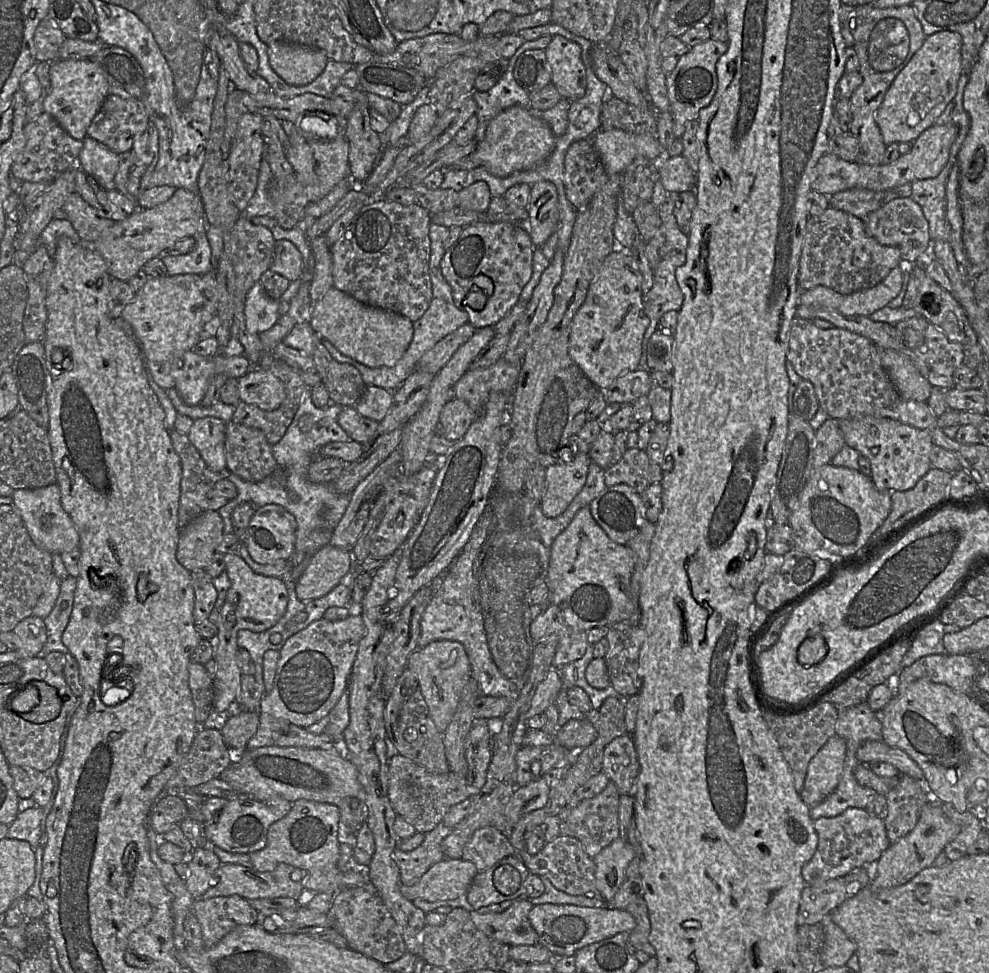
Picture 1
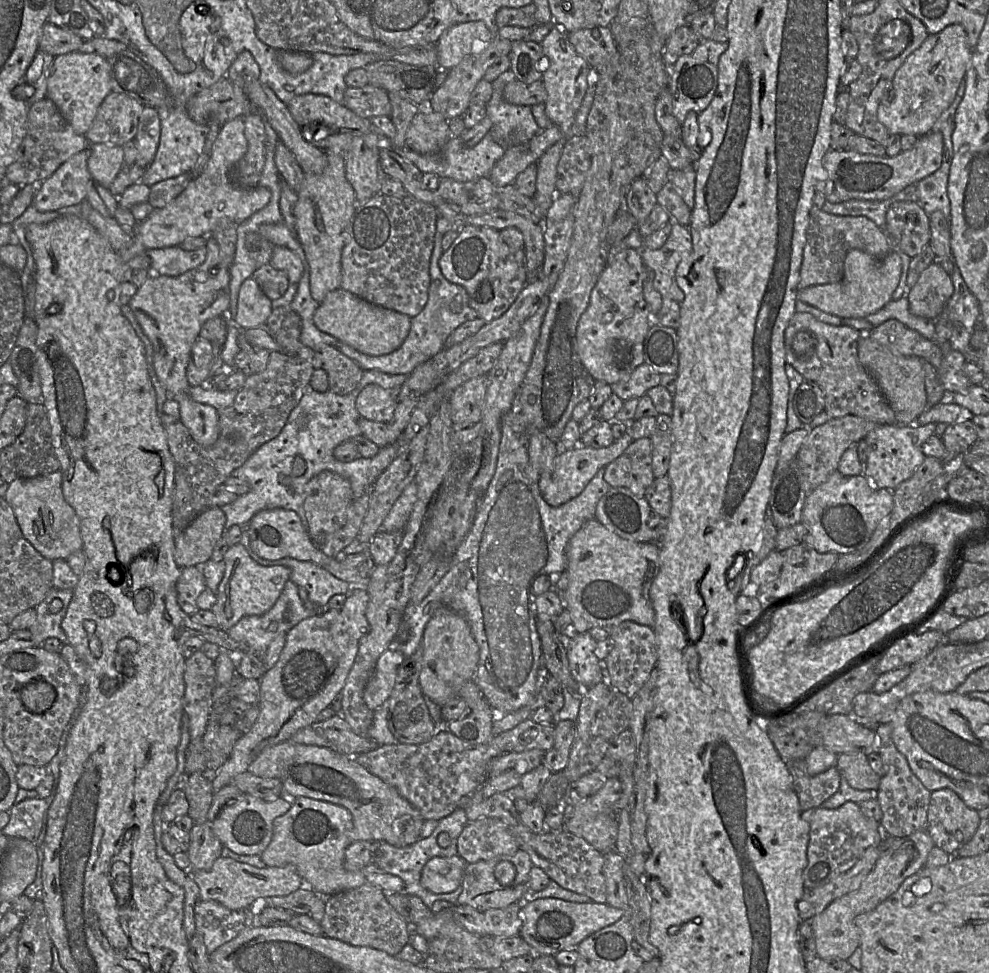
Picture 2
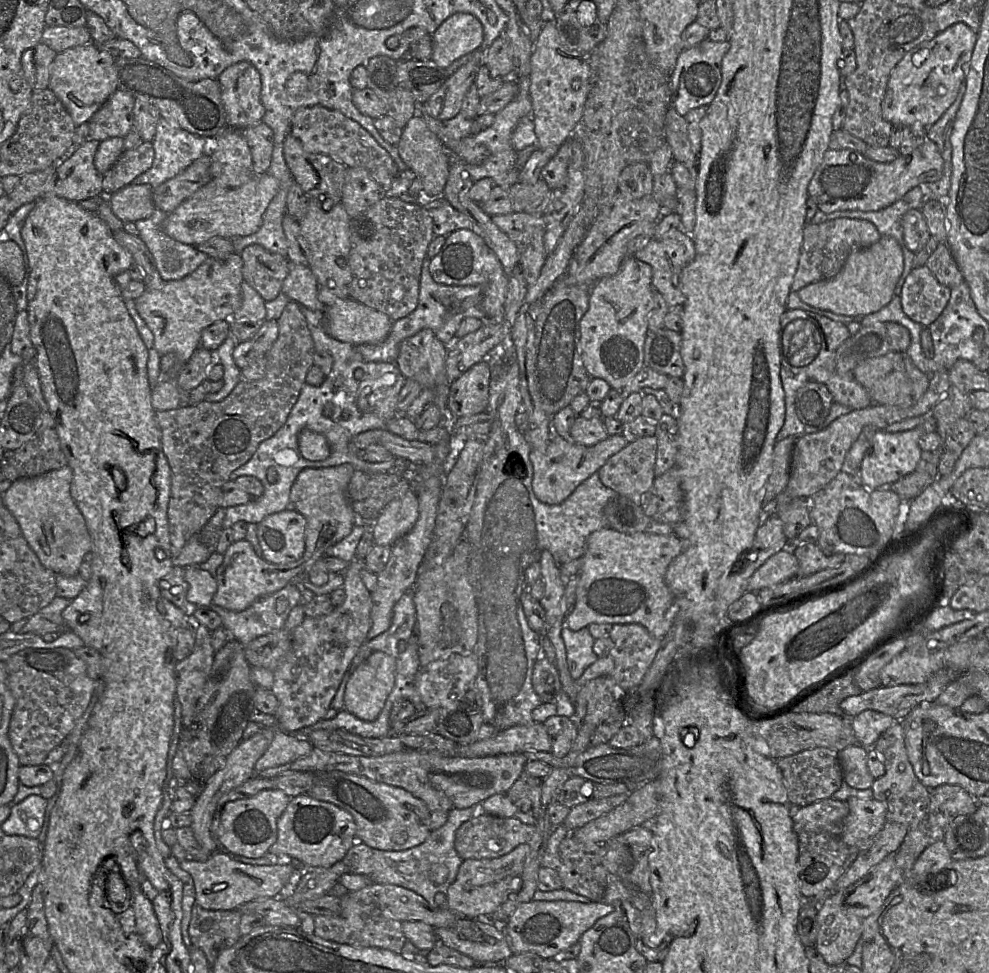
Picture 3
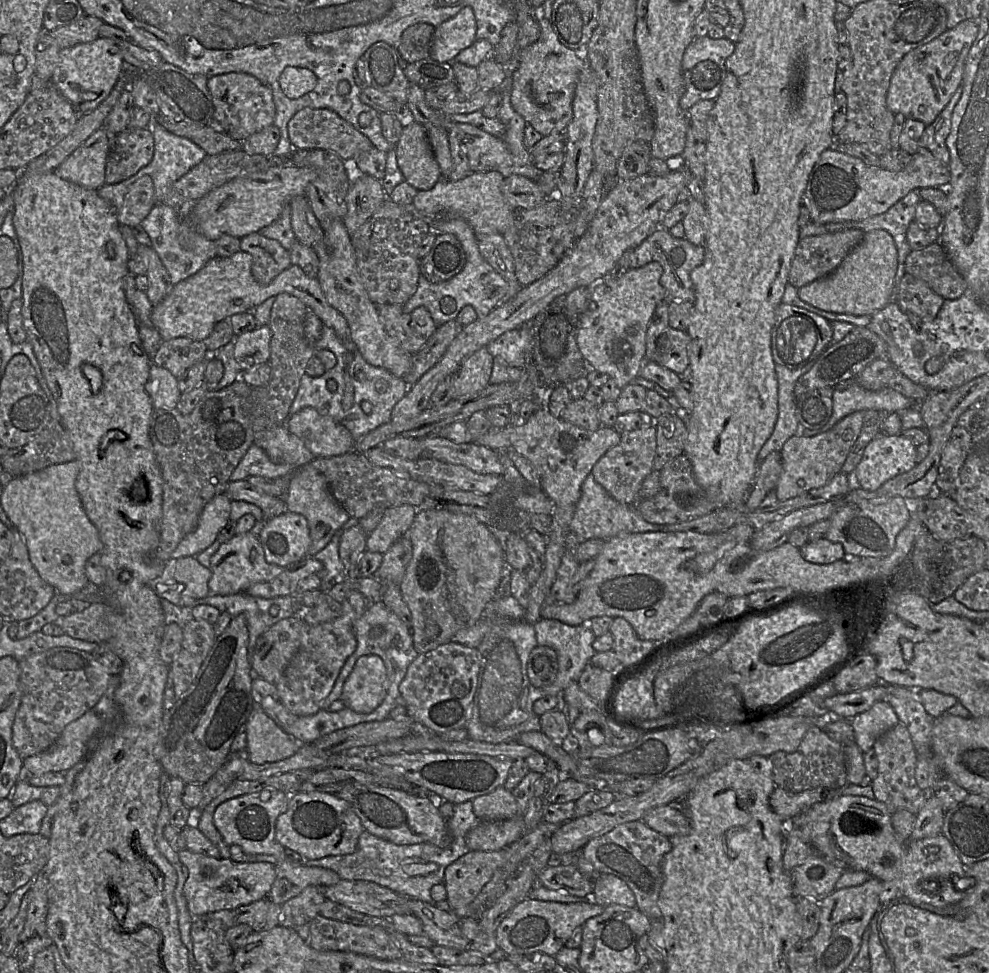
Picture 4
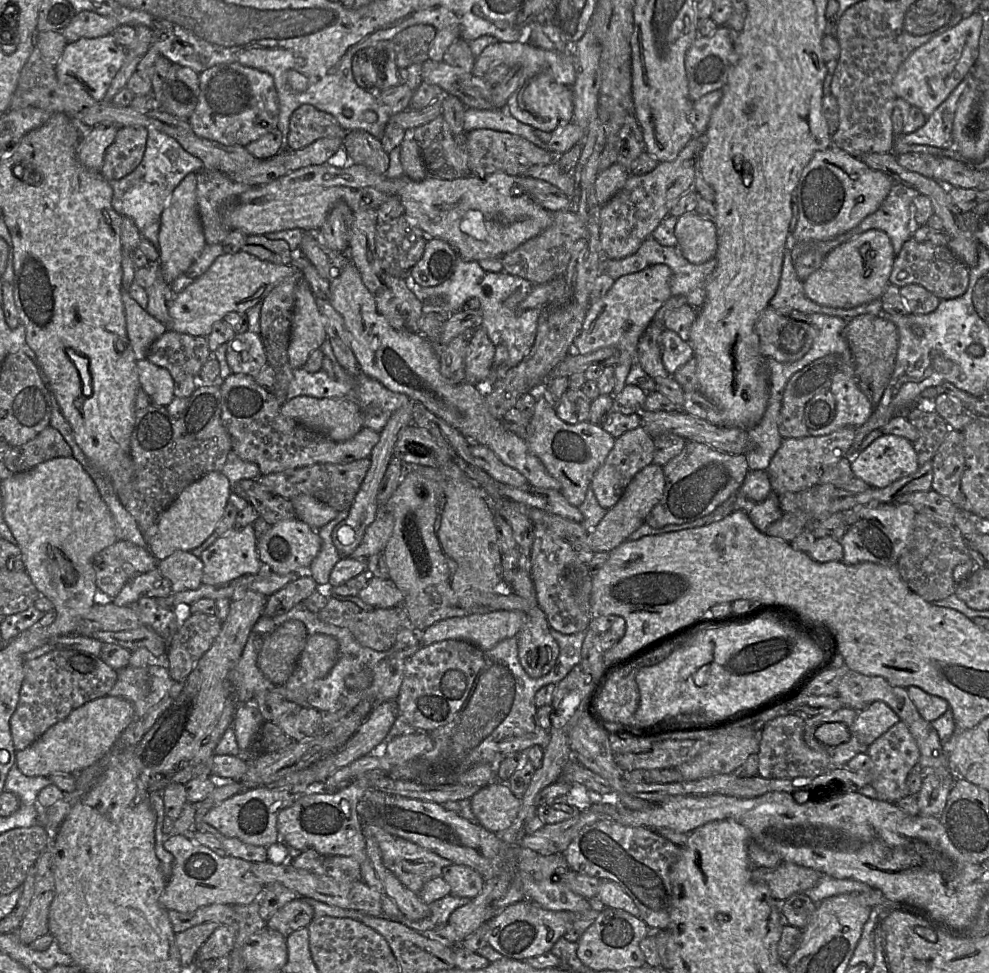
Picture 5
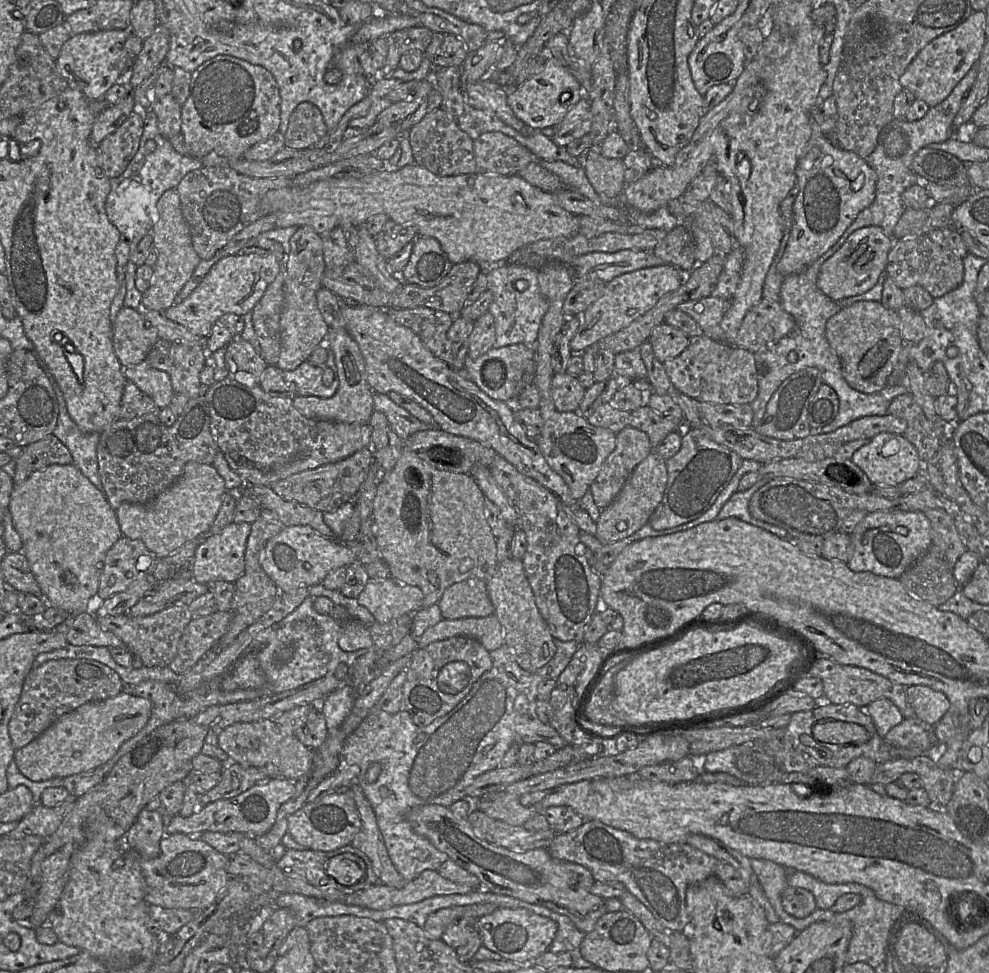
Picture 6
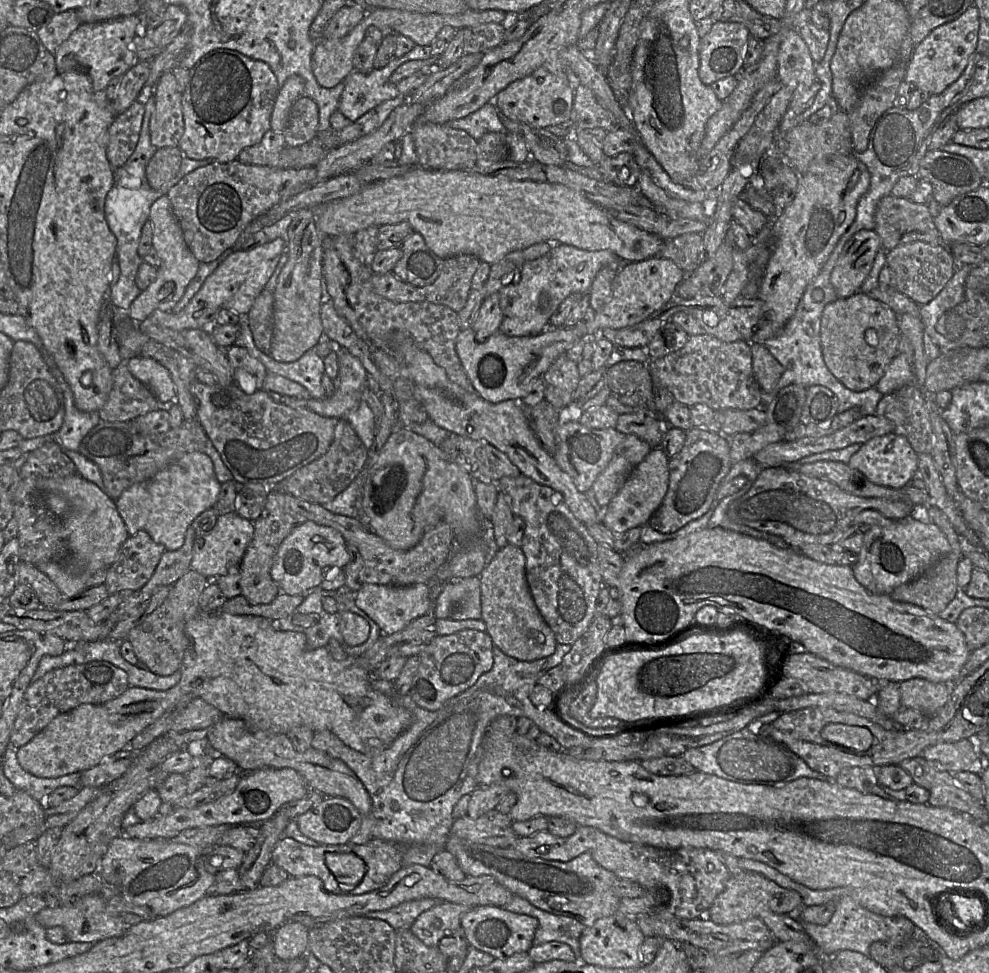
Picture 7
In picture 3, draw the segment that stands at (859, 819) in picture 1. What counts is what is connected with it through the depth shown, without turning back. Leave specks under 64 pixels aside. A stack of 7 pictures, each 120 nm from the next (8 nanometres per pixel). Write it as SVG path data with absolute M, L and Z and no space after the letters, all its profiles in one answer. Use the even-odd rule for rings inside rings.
M824 799L804 807L796 808L792 814L793 829L798 837L798 876L803 900L814 899L823 891L833 888L836 881L848 870L859 854L859 849L846 845L842 840L844 821L849 814L847 801Z

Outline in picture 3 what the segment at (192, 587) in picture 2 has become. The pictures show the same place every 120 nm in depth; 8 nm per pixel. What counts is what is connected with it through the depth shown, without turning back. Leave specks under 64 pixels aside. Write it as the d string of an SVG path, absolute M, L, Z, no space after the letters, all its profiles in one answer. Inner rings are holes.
M174 565L171 572L158 582L158 587L165 599L180 608L188 617L191 617L198 607L186 598L189 584L185 580L184 573L184 567Z

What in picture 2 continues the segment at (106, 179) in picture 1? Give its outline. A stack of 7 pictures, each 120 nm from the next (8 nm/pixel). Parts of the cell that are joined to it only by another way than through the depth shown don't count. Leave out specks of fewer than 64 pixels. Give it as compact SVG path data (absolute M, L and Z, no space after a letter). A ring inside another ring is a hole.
M108 143L89 145L88 170L94 181L108 189L124 167L124 150Z

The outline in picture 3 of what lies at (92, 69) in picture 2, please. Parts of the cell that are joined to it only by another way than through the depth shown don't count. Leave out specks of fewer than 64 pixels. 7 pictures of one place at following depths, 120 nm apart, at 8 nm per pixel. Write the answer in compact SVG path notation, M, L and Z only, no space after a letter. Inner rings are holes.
M94 42L57 53L50 65L49 89L63 103L76 127L87 123L117 90L115 58Z

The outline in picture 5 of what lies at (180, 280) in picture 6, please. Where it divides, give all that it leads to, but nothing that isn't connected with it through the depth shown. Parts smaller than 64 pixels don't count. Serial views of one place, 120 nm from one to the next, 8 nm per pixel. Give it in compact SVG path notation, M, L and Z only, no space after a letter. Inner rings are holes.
M191 172L173 190L160 216L158 265L160 275L169 285L188 270L206 245L198 213L196 187L197 172Z

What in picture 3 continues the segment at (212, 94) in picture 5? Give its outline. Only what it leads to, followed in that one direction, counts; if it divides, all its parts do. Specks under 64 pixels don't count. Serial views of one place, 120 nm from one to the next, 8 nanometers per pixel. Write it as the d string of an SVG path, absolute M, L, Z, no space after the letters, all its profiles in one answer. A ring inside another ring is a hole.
M248 61L227 67L217 78L225 111L226 127L243 131L262 122L261 78Z

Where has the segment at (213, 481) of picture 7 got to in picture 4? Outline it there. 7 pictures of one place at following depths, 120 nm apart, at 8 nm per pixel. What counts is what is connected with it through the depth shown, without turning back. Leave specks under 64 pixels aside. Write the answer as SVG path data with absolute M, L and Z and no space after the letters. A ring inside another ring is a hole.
M225 492L212 498L204 507L197 528L187 534L171 554L172 559L196 555L211 546L220 530L230 520L231 500Z

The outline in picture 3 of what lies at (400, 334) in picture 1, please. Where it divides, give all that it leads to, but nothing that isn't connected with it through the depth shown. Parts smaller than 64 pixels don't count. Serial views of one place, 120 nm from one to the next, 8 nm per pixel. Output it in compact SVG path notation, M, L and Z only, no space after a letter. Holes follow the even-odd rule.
M348 297L325 309L325 330L333 338L353 345L377 344L389 334L393 321L384 313Z

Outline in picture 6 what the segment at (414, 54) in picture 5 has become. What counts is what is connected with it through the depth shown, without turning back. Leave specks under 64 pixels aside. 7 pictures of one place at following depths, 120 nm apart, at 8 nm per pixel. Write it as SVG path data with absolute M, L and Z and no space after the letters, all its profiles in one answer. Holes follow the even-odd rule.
M424 26L410 27L394 31L386 36L388 52L381 69L381 77L399 66L402 54L410 50L424 52L433 36L432 30Z

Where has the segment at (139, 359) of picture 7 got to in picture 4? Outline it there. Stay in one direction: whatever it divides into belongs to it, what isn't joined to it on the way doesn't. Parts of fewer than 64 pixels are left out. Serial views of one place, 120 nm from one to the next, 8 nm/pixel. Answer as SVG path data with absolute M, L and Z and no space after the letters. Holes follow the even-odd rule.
M154 363L150 367L147 391L154 409L174 409L181 396L178 379L169 370Z

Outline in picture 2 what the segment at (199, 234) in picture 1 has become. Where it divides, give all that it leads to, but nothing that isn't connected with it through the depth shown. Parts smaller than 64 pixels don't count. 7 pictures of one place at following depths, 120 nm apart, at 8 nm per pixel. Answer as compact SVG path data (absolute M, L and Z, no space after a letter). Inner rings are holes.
M179 246L150 249L145 253L151 259L152 274L177 277L199 267L206 259L206 247L185 251Z

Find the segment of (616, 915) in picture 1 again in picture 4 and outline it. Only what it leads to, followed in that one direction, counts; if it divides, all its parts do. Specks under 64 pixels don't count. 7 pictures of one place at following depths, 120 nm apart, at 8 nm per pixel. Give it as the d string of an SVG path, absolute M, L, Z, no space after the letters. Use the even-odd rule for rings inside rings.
M526 898L518 903L501 921L495 937L506 954L526 955L541 952L554 956L565 946L574 930L604 911L605 907L591 900L560 903Z

